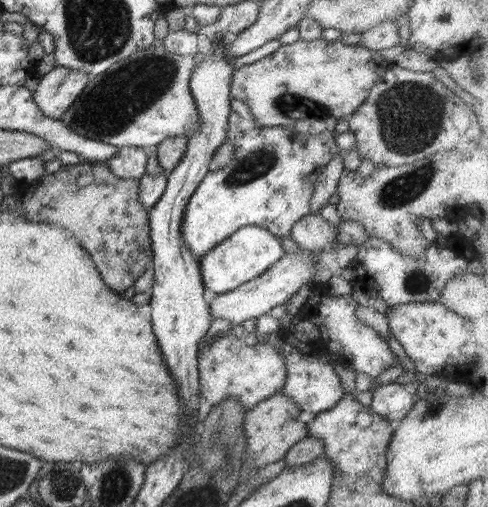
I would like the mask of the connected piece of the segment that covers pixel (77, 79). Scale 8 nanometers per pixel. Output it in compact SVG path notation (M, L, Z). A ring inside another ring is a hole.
M57 66L40 76L40 82L33 94L34 102L42 114L61 120L90 79L90 74L86 72Z

